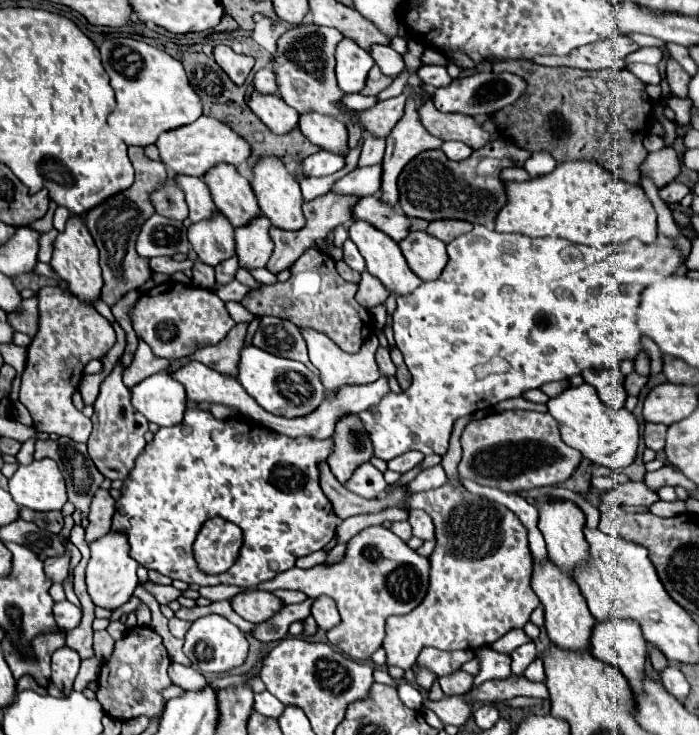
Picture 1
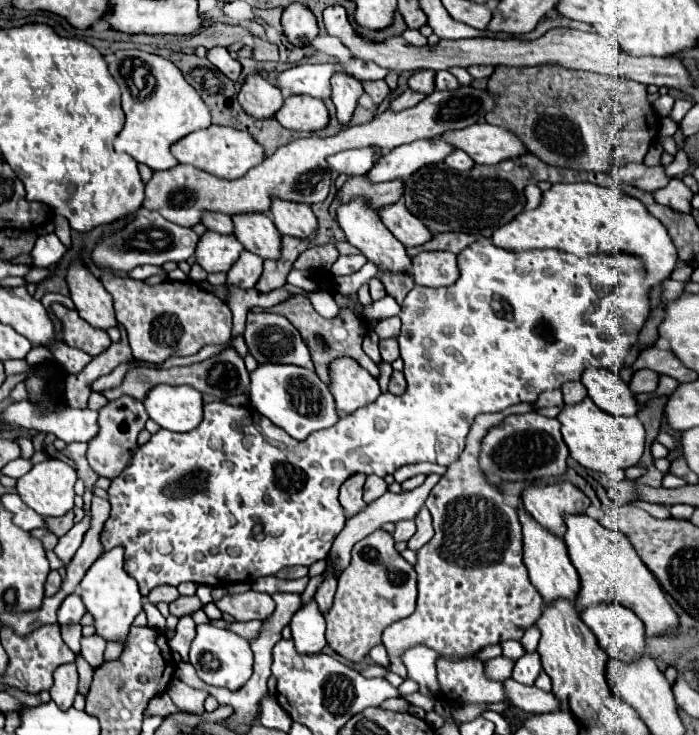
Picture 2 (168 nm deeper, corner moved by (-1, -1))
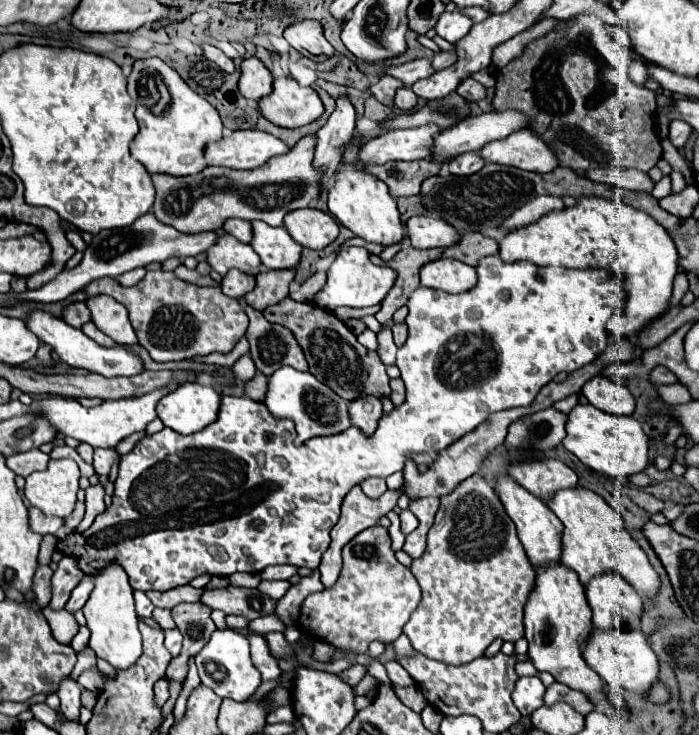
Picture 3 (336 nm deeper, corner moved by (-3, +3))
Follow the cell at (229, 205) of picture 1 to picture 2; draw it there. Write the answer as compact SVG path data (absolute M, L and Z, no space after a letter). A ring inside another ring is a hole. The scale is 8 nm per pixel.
M237 214L233 216L233 222L235 236L247 250L255 250L263 260L281 258L281 234L269 216Z

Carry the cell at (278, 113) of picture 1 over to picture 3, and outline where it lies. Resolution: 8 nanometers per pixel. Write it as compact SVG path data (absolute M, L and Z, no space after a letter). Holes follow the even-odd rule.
M255 56L243 60L243 64L241 64L239 90L247 100L255 100L255 102L259 102L261 98L265 98L273 92L273 76L263 66L263 62L257 60Z

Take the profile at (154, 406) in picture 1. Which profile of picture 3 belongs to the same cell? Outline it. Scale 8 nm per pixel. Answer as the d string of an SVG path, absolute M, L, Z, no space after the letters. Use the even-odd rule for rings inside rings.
M185 382L159 400L157 414L167 428L181 434L193 434L217 418L219 402L221 394L211 386Z

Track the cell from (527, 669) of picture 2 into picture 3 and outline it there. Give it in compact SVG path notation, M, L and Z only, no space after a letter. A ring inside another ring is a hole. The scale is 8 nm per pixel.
M521 676L513 692L513 702L523 716L529 716L533 710L543 706L543 694L545 686L539 676Z

